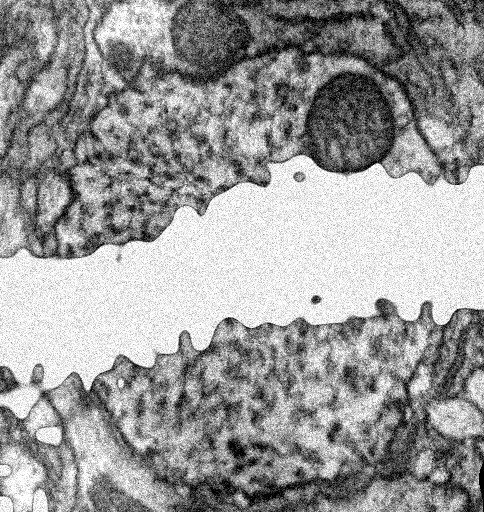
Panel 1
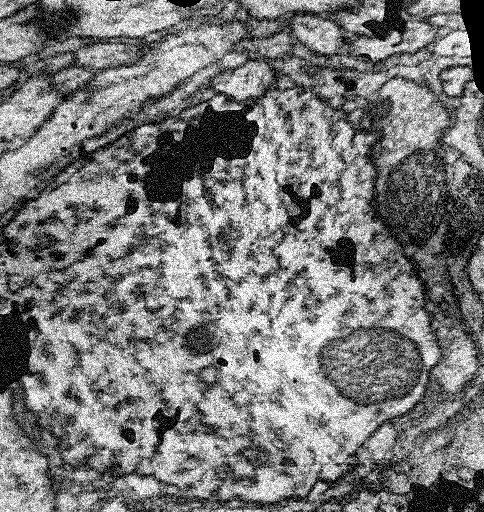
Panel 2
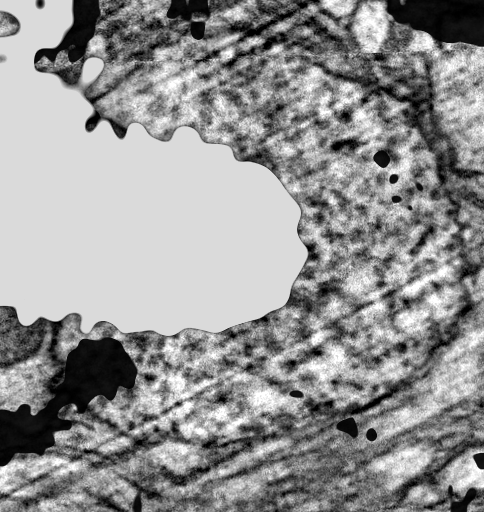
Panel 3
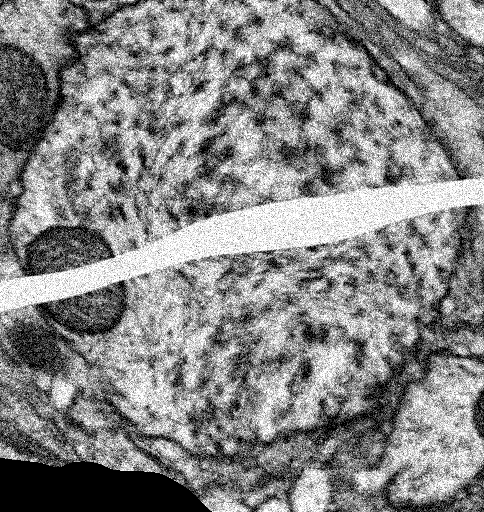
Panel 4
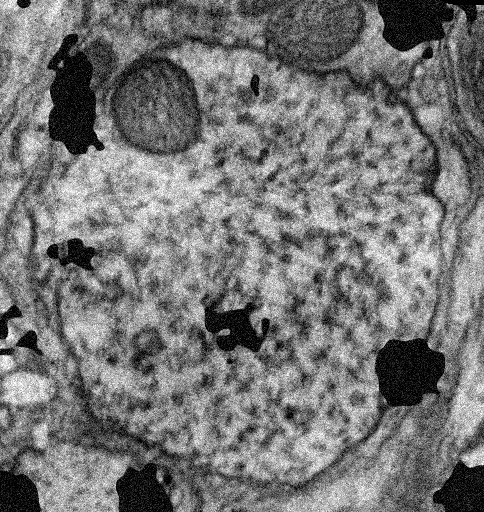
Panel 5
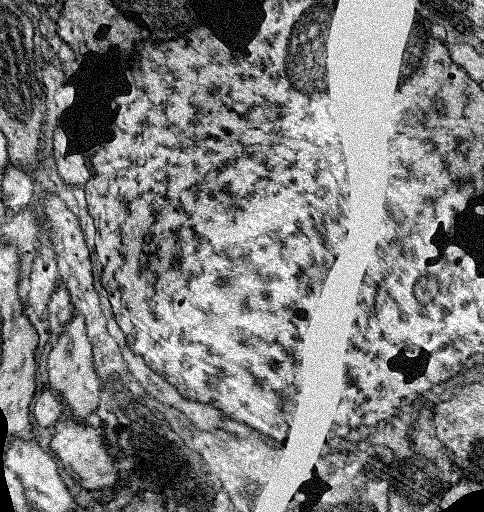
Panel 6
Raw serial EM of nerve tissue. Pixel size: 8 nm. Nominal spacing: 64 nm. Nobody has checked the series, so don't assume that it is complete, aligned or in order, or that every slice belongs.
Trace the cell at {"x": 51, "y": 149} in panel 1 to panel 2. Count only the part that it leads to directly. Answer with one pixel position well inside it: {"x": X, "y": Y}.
{"x": 278, "y": 45}

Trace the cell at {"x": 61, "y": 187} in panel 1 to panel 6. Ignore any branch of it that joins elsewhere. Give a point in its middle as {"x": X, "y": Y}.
{"x": 71, "y": 165}

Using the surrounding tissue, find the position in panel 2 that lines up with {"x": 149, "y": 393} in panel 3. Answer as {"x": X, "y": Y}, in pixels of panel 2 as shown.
{"x": 288, "y": 147}

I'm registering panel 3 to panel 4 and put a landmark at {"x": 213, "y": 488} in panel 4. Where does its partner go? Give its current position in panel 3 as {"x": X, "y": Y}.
{"x": 269, "y": 6}

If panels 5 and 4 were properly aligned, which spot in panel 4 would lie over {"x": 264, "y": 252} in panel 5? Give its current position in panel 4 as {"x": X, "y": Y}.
{"x": 213, "y": 176}

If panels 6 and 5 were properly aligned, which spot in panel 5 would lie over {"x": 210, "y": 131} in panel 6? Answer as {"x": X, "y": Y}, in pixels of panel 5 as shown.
{"x": 287, "y": 173}

